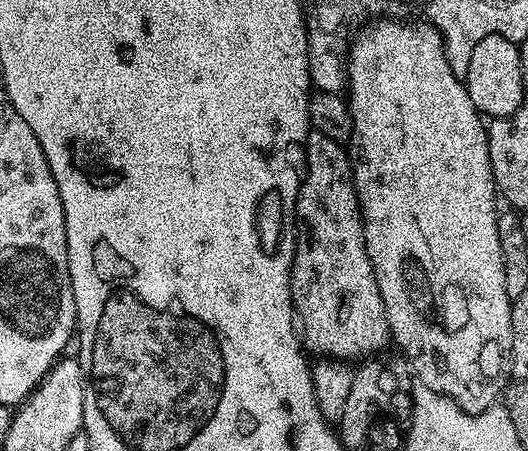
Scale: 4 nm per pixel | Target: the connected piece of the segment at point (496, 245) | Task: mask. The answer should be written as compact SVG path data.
M374 21L363 26L355 34L346 56L346 87L350 110L350 138L348 154L350 169L354 174L354 192L358 198L358 208L362 214L362 228L366 252L372 261L372 269L376 277L376 285L380 289L380 297L384 301L384 313L390 326L393 346L410 364L413 378L417 382L428 385L438 394L457 403L461 411L475 415L484 409L495 406L494 399L503 394L502 370L508 367L508 344L512 317L510 316L511 299L508 289L504 289L504 257L500 249L500 233L496 229L499 208L494 207L496 188L494 174L488 153L486 140L487 128L483 116L472 105L466 92L465 82L448 65L446 44L442 41L442 32L425 21Z

